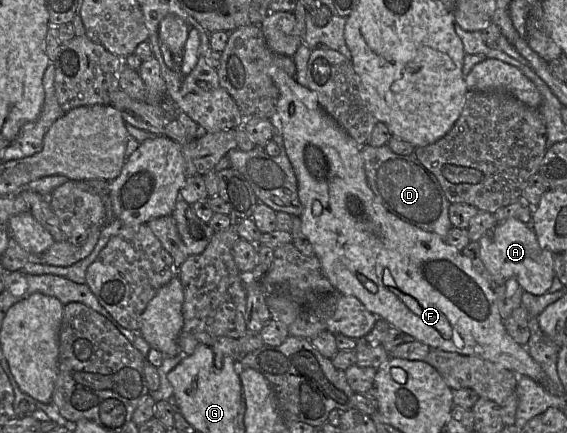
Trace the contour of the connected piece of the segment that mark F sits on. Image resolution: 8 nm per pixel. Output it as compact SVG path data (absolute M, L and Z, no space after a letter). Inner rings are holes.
M270 65L267 69L267 74L271 77L279 90L276 115L281 120L281 136L284 141L285 151L295 170L298 180L298 197L303 205L303 213L300 216L302 232L312 245L314 254L319 260L326 277L334 287L335 291L339 294L354 296L377 318L382 318L391 327L397 328L403 333L413 336L416 341L438 348L442 351L479 357L500 365L514 372L518 376L527 376L548 387L550 383L548 382L540 365L532 359L525 347L517 344L507 333L504 326L504 320L501 318L496 304L496 294L494 290L496 285L489 283L486 279L484 279L473 267L472 261L468 257L464 256L461 251L451 245L448 245L441 236L434 232L423 230L415 223L401 218L387 209L377 199L367 183L364 163L361 155L361 146L358 145L356 141L351 138L345 130L342 129L320 106L315 92L300 85L295 80L295 77L289 76L284 70L276 65Z

